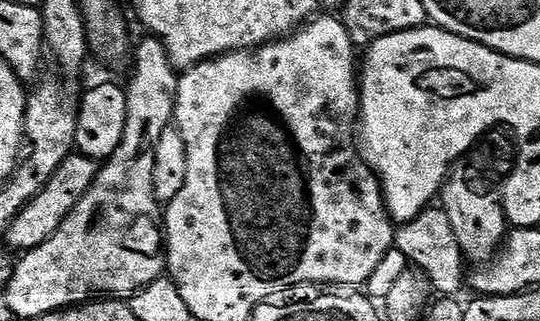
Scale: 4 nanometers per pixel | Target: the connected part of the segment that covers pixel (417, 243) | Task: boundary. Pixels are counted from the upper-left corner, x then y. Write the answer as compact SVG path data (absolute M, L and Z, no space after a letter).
M442 208L425 209L413 220L402 223L395 231L394 247L405 254L414 269L428 277L436 295L455 296L465 286L465 259L457 244L457 236L453 236L453 224L449 224L449 216Z

